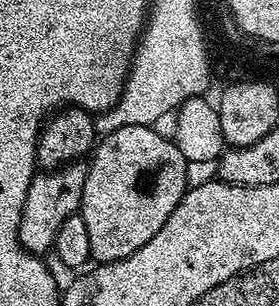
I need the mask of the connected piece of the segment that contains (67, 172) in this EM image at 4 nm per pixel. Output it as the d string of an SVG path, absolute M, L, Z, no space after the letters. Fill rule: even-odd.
M82 160L72 161L69 165L60 165L58 169L49 169L36 172L29 183L29 191L25 191L25 203L21 211L21 223L19 224L19 242L24 249L36 255L46 254L54 250L57 231L61 231L61 223L69 219L69 215L80 212L83 204L83 192L85 191L85 179L88 166Z

